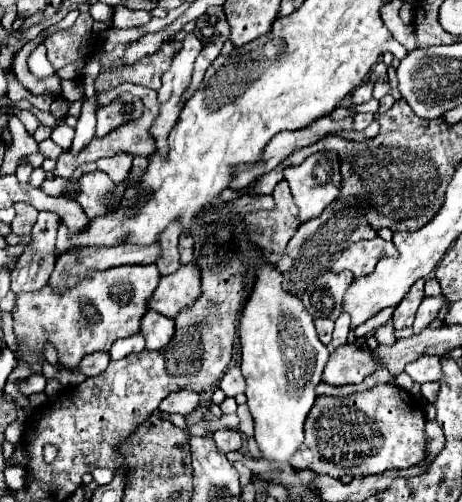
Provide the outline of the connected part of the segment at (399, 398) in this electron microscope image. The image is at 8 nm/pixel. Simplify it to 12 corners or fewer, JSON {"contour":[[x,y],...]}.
{"contour":[[393,383],[315,399],[295,471],[341,479],[425,457],[425,413]]}

